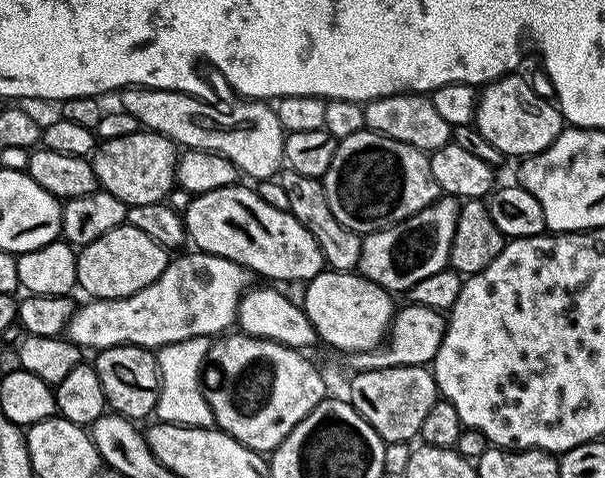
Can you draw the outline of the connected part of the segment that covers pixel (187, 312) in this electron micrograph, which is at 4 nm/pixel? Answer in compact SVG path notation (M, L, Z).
M191 250L191 255L171 258L170 264L160 273L152 285L140 289L140 293L132 293L123 299L96 299L86 301L79 306L74 316L68 321L64 335L70 342L83 349L94 347L95 352L103 351L116 345L136 345L157 349L167 347L169 343L188 341L192 337L208 335L218 337L227 330L226 327L235 322L238 314L238 300L247 290L248 272L239 263L228 261L224 257L210 255L207 251Z

